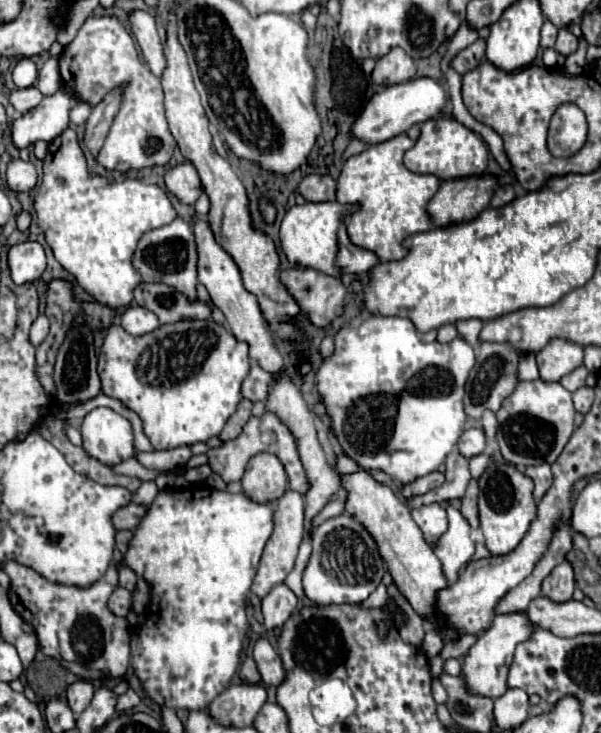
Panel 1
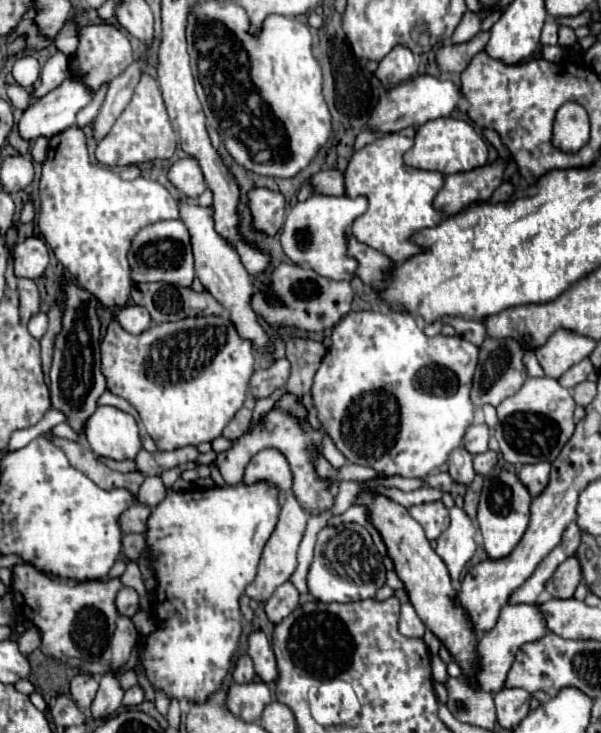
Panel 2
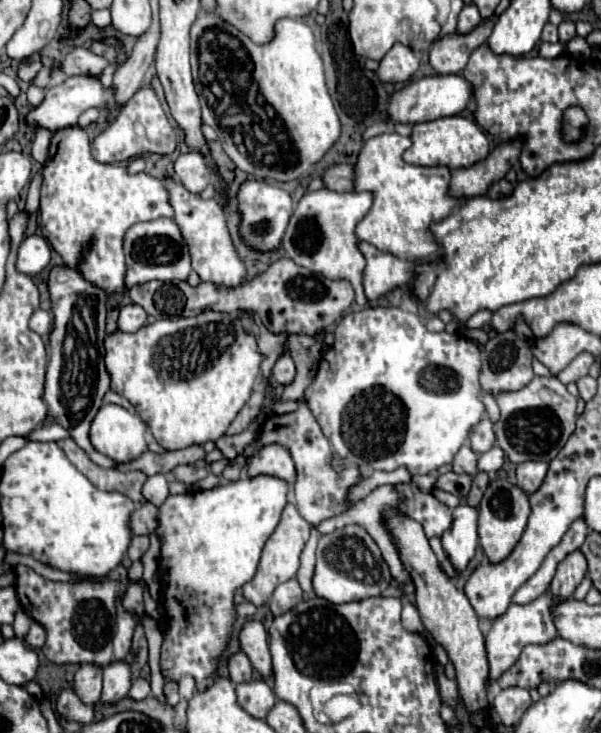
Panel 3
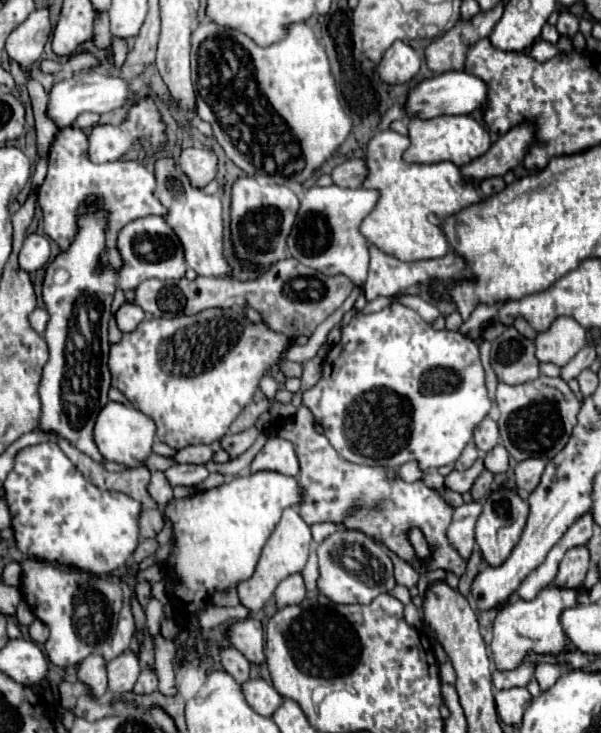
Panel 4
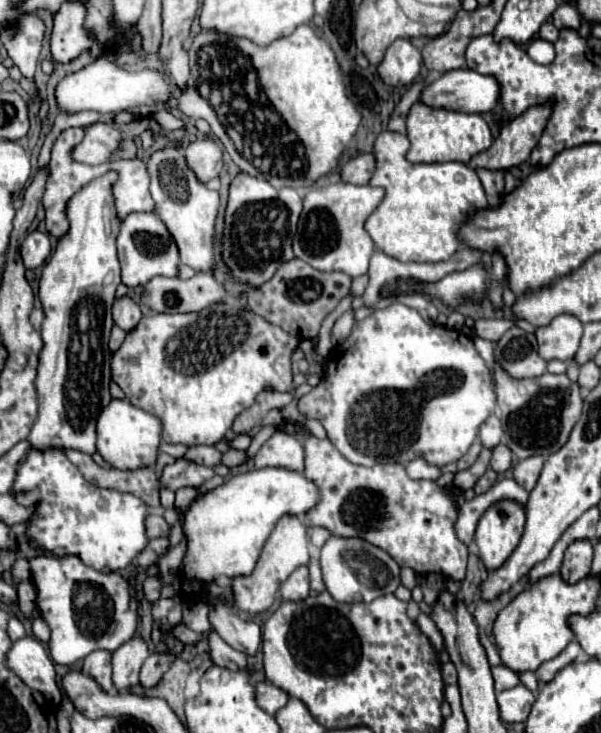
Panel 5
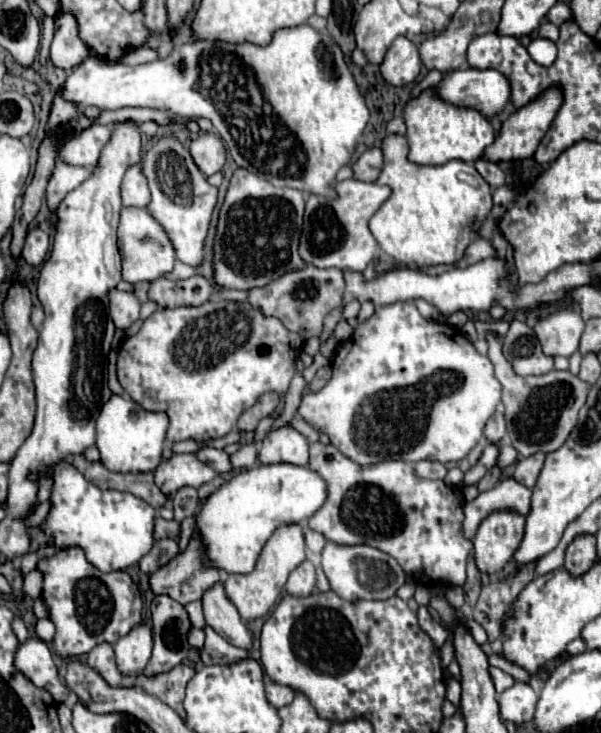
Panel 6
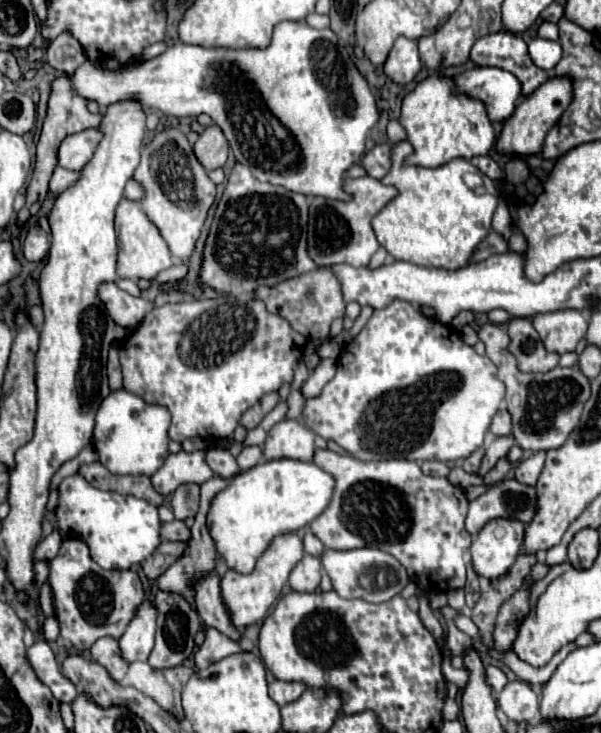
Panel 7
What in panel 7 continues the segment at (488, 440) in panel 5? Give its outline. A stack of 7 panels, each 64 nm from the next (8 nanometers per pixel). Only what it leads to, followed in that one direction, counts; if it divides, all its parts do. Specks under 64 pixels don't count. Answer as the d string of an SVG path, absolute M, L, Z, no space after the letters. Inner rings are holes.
M500 410L500 412L494 416L490 430L492 430L496 436L508 436L508 434L512 432L510 412L508 412L508 410Z

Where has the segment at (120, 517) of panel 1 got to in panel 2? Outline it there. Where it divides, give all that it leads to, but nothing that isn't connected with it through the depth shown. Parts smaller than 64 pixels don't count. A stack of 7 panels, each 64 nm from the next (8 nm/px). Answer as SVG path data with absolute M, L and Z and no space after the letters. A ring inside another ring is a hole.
M134 504L132 508L128 508L122 518L120 518L120 526L124 532L140 532L144 534L146 532L146 520L150 516L152 508L146 506L146 504Z

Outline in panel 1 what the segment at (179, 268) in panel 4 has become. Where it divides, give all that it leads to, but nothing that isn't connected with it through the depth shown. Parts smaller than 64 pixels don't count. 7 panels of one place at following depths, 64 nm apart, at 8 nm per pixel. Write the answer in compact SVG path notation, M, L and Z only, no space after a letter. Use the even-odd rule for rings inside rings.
M182 218L172 220L162 228L154 228L154 232L144 232L138 240L138 248L134 250L132 264L140 274L142 282L164 282L176 290L180 290L188 300L196 300L196 242L194 232L188 222Z

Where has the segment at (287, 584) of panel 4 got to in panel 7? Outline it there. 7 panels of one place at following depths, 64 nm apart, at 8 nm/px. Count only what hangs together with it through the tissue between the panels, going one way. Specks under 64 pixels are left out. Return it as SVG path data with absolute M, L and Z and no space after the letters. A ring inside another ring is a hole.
M304 554L304 558L290 572L290 586L296 592L314 592L320 584L322 560L312 554Z

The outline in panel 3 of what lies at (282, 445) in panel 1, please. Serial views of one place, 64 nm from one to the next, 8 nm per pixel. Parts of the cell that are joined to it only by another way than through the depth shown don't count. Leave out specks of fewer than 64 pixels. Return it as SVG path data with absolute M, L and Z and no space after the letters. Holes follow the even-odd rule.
M304 402L298 406L296 412L282 414L282 416L268 416L266 424L262 426L262 436L258 436L258 440L252 446L248 446L242 456L238 456L236 460L232 460L226 466L226 470L224 470L222 476L226 480L238 480L240 470L244 466L244 458L252 456L252 452L256 448L260 448L262 444L272 444L272 442L284 444L290 450L292 458L294 458L294 464L296 464L296 470L298 470L298 478L296 478L296 484L294 484L296 508L298 508L298 512L302 514L302 518L308 524L316 526L318 522L322 522L326 518L332 518L332 516L338 516L338 514L342 514L342 512L348 510L346 498L348 498L350 490L356 484L360 484L368 474L362 472L358 466L344 466L342 472L334 470L334 466L332 466L332 458L334 458L332 444L322 434L318 422L314 420L310 408Z

